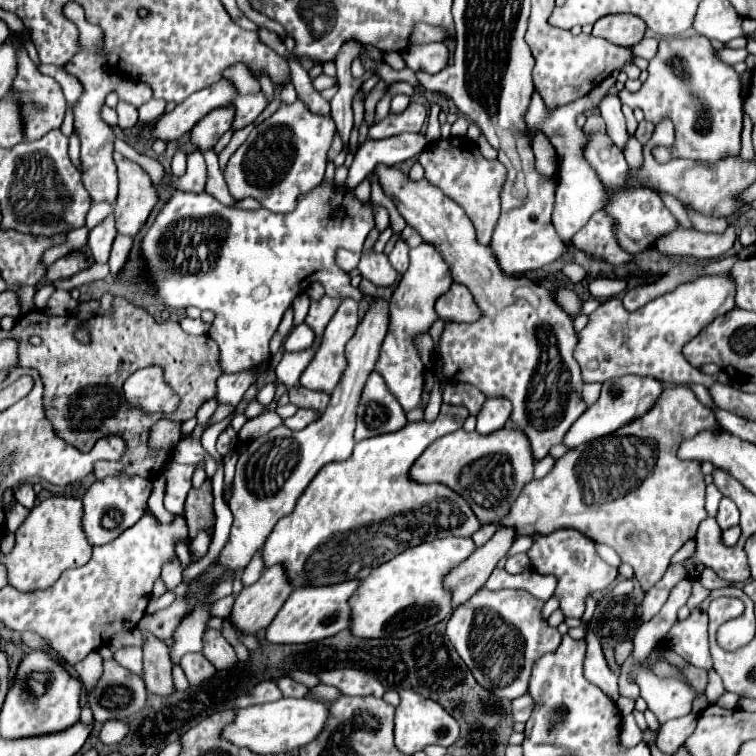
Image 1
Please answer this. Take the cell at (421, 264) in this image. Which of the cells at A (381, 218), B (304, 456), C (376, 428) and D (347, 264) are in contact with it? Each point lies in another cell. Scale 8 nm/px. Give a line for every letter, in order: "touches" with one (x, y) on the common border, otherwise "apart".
A: apart
B: touches (385, 335)
C: touches (389, 390)
D: apart

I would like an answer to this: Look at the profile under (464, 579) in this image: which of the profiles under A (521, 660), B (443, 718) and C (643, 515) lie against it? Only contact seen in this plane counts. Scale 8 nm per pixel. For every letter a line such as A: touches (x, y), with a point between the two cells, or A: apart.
A: touches (469, 598)
B: apart
C: touches (512, 526)

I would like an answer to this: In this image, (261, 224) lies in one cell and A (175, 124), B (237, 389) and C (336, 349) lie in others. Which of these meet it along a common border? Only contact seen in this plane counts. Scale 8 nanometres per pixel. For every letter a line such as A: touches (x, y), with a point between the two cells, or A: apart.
A: apart
B: touches (237, 372)
C: touches (351, 298)

